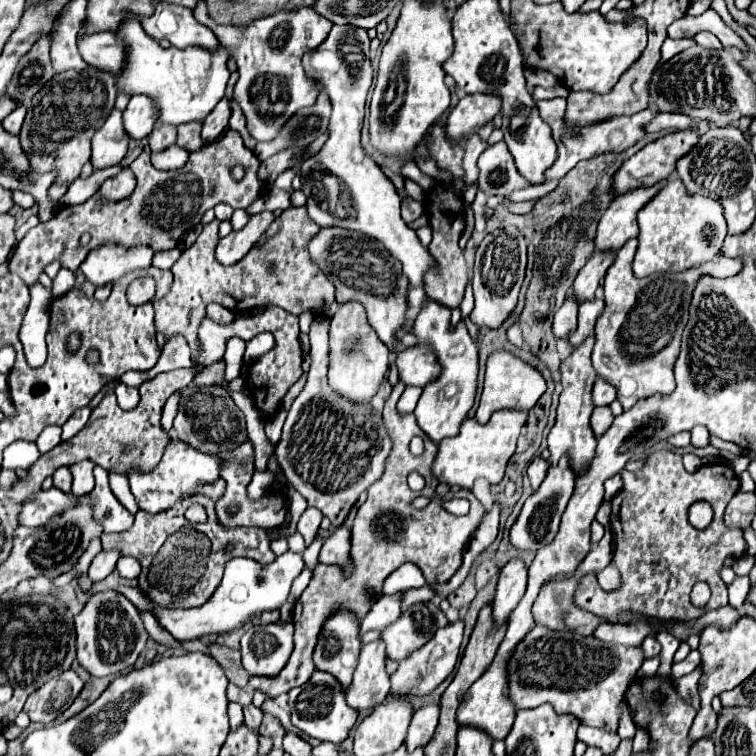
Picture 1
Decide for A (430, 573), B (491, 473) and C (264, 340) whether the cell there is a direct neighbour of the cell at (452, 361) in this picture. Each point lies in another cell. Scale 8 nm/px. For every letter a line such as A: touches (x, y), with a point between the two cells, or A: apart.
A: touches (423, 430)
B: touches (455, 435)
C: apart

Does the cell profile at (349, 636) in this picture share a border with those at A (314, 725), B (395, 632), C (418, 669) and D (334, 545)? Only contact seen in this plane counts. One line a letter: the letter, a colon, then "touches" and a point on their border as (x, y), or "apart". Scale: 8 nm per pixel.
A: touches (333, 676)
B: apart
C: apart
D: apart

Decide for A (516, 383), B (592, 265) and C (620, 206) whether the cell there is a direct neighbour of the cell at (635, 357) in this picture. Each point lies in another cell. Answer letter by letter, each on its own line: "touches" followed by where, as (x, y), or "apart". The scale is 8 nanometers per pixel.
A: apart
B: touches (609, 267)
C: touches (623, 245)

